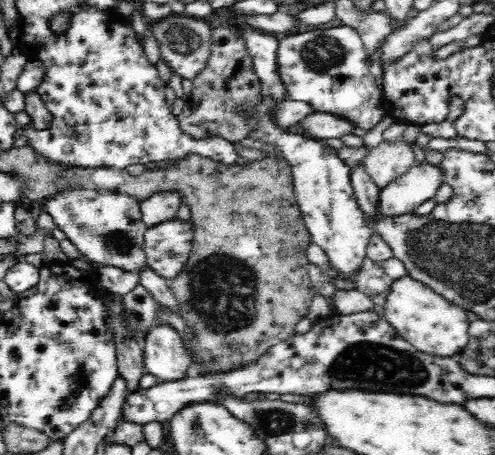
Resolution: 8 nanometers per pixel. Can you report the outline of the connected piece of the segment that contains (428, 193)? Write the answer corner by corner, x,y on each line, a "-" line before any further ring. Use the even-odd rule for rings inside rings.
426,162
414,164
409,167
406,174
394,178
388,186
379,187
380,217
412,215
425,200
434,198
440,183
442,183
442,171
438,166

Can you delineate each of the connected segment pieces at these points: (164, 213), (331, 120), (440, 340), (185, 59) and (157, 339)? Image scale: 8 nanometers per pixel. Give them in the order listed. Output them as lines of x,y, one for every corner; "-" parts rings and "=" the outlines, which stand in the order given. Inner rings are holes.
171,190
170,192
154,193
139,203
139,209
143,221
150,226
176,217
176,212
181,204
180,193
=
314,111
296,124
298,130
304,130
314,138
339,138
348,134
354,127
352,123
328,113
=
407,274
392,281
383,308
384,319
395,328
398,335
419,351
456,358
469,343
470,323
466,311
=
181,15
176,16
176,18
164,18
156,26
152,26
154,34
160,42
162,59
168,63
172,71
177,72
183,79
193,81
208,66
214,45
212,30
214,23
208,22
207,19
194,20
194,17
=
160,325
152,326
142,349
144,351
145,372
152,374
162,383
178,382
186,377
196,376
195,370
192,369
193,358
188,353
188,349
184,347
184,340
174,328

